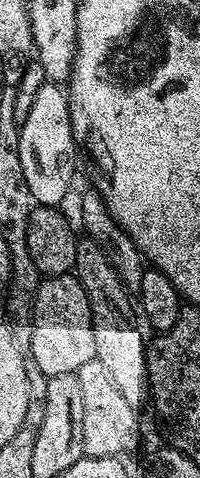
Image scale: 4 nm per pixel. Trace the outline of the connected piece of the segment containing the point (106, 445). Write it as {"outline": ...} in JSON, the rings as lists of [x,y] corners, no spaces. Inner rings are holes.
{"outline":[[[94,359],[90,363],[82,363],[82,367],[75,374],[82,391],[82,447],[84,448],[84,456],[120,457],[123,454],[123,449],[136,437],[137,406],[126,403],[126,399],[119,394],[114,379],[110,379],[110,371],[106,371],[106,367],[102,367],[100,361]]]}

